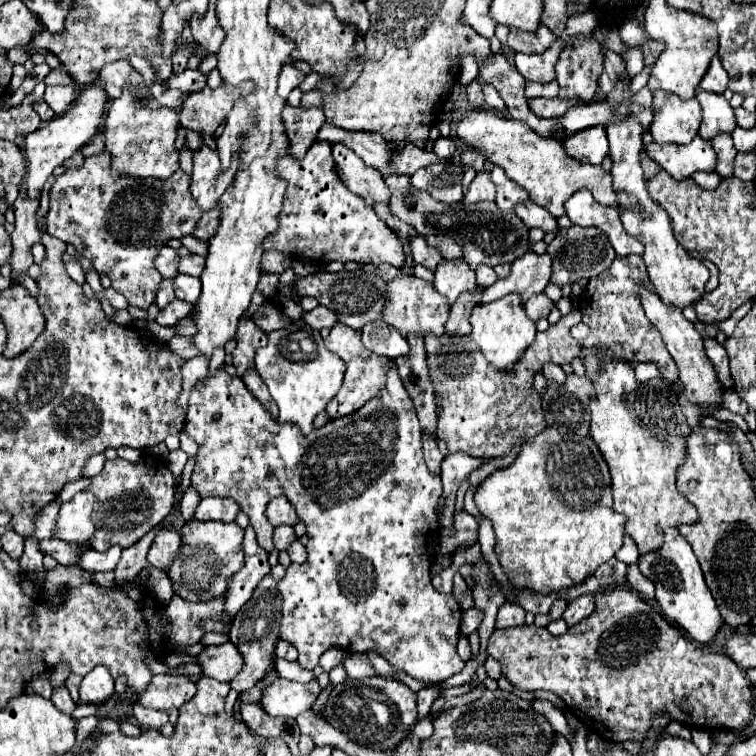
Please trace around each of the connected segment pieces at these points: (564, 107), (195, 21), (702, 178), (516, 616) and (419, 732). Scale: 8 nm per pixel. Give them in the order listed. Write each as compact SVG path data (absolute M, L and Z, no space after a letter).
M536 97L536 99L528 99L528 107L536 117L562 117L566 115L572 107L580 107L584 105L582 99L544 99L544 97Z
M208 11L204 15L198 15L198 13L192 15L190 29L194 39L200 43L200 47L204 47L204 51L216 53L224 41L224 31L220 31L214 11Z
M714 171L712 173L694 173L692 181L696 181L704 189L716 189L720 183L720 177Z
M504 603L504 607L500 607L498 611L498 619L496 619L496 629L506 629L506 627L518 627L524 625L524 609L520 605L514 603Z
M430 715L418 719L418 723L414 725L414 735L420 739L426 739L428 735L432 735L432 717Z

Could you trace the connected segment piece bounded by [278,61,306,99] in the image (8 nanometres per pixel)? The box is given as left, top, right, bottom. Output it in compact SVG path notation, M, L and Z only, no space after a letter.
M286 61L284 63L284 67L282 67L282 71L280 71L280 75L278 75L278 95L282 97L282 99L288 99L288 95L290 95L290 91L294 89L294 87L298 87L302 81L304 81L304 73L302 71L298 71L294 65L292 65L292 61Z

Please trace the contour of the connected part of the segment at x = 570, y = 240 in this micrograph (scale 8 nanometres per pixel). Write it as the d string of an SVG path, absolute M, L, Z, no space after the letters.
M572 225L568 229L560 229L556 239L548 243L548 251L552 257L552 277L550 283L562 287L562 285L572 285L578 279L590 279L592 275L598 275L600 271L608 269L612 259L616 257L608 237L596 229L596 227L580 227Z

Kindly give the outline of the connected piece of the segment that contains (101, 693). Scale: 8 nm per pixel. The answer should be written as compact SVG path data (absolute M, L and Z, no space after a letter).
M98 665L94 671L90 671L82 683L80 683L80 701L82 703L104 703L114 693L114 679L108 673L106 667Z

